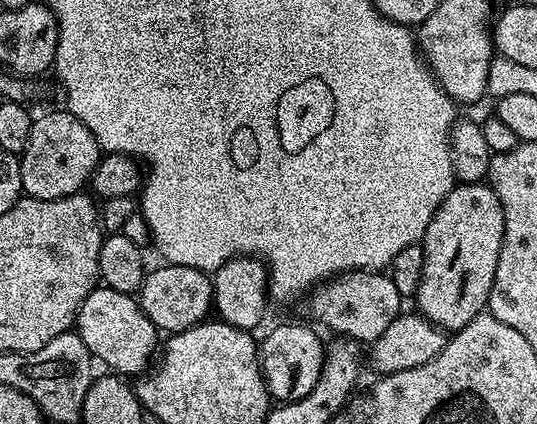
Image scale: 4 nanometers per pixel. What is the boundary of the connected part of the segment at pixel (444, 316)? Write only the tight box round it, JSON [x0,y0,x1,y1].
[415,181,503,332]

